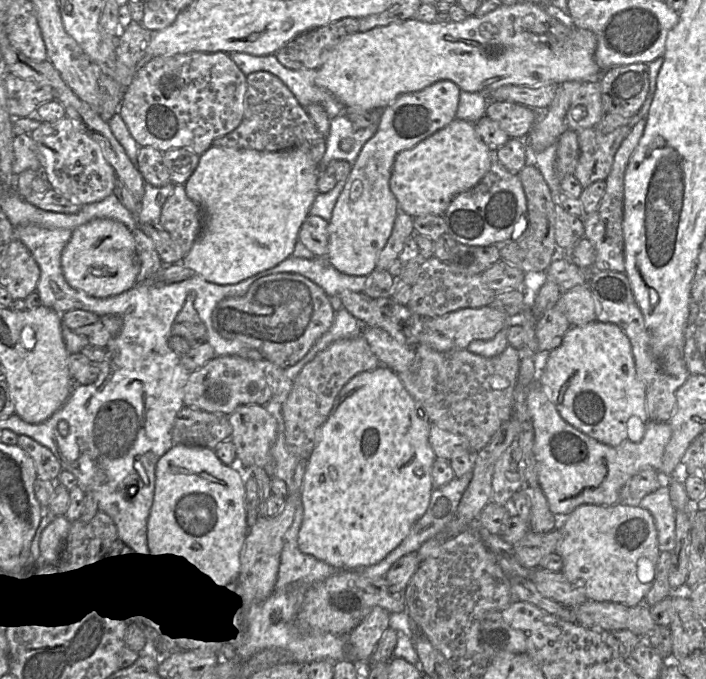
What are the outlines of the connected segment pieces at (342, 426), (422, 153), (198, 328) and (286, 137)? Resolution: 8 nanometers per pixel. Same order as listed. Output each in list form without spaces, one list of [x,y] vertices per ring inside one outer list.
[[[379,366],[374,370],[365,371],[354,376],[339,392],[321,429],[319,441],[307,461],[301,491],[303,521],[298,534],[300,551],[337,569],[354,571],[379,563],[398,547],[409,535],[413,525],[425,514],[434,489],[431,471],[437,457],[429,443],[430,426],[431,422],[427,419],[423,408],[409,394],[398,374],[390,368]]]
[[[455,118],[411,149],[397,154],[389,181],[390,189],[397,199],[399,210],[415,218],[423,215],[443,216],[452,199],[476,186],[489,171],[494,152],[475,131],[475,123]]]
[[[190,292],[171,327],[171,335],[184,338],[191,348],[207,342],[207,330],[194,308],[194,300],[195,293]]]
[[[266,71],[251,73],[246,76],[246,81],[245,111],[241,123],[232,132],[216,138],[212,146],[268,152],[300,148],[318,165],[326,150],[326,137],[317,130],[306,109],[288,87]]]

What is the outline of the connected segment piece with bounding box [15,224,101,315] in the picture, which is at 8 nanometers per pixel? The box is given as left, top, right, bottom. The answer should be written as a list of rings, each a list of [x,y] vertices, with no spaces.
[[[26,224],[15,228],[15,237],[28,248],[40,268],[40,278],[36,291],[40,296],[42,305],[61,315],[71,310],[87,310],[84,307],[85,304],[80,302],[79,299],[101,299],[92,297],[81,290],[71,287],[64,278],[61,266],[61,254],[69,242],[71,235],[71,229],[45,228],[34,224]]]

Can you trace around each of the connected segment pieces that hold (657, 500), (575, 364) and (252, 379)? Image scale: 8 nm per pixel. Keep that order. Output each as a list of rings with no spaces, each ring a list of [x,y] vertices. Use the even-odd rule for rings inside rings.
[[[669,477],[654,492],[643,497],[639,507],[648,510],[655,522],[660,552],[674,550],[676,545],[675,512],[668,485]]]
[[[595,320],[585,325],[571,326],[561,345],[548,353],[544,369],[539,372],[539,383],[566,422],[606,445],[614,447],[629,440],[627,422],[632,416],[639,417],[644,424],[650,421],[645,385],[637,375],[630,340],[616,324]]]
[[[236,355],[215,357],[190,373],[184,387],[184,404],[186,407],[226,415],[241,405],[265,405],[276,393],[284,371],[265,359],[254,360]]]

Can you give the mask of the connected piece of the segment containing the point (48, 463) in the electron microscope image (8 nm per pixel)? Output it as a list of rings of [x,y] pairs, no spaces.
[[[20,435],[17,445],[34,461],[37,478],[55,482],[63,470],[55,455],[34,439]]]

